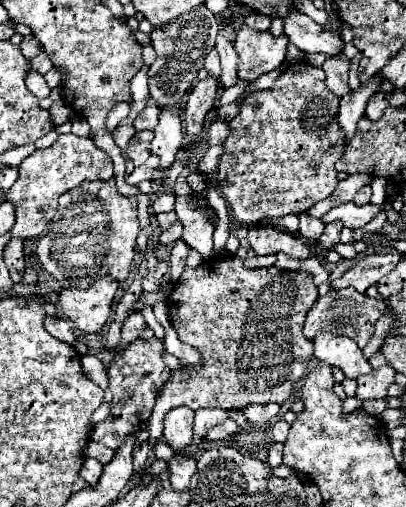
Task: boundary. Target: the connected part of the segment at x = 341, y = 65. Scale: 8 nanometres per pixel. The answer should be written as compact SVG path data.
M339 54L339 58L327 58L321 68L325 72L325 84L333 94L343 96L351 90L349 84L347 84L349 58L345 54Z

